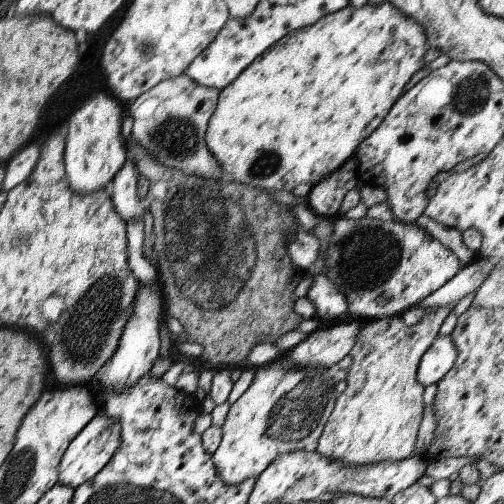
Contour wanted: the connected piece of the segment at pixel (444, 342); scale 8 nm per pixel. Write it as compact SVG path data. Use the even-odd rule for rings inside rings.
M451 335L436 337L421 358L417 368L417 379L422 386L437 384L454 366L457 350Z

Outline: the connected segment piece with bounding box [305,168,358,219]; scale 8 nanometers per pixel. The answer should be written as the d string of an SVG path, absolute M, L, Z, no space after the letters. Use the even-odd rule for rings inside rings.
M340 168L323 178L318 184L313 185L305 201L316 215L330 219L337 217L346 193L356 187L358 183L357 177L356 171L347 172Z

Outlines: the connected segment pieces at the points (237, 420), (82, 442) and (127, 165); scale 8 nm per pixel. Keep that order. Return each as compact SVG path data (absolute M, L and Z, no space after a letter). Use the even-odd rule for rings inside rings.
M284 352L270 364L256 367L250 386L229 408L221 426L223 430L221 443L212 455L215 467L226 484L233 485L250 477L256 478L278 455L300 449L317 450L320 435L338 398L337 380L334 380L334 372L338 370L338 366L295 367L287 361L286 354L288 352Z
M101 410L86 426L84 426L82 432L70 442L70 446L66 449L59 464L58 483L65 484L75 489L81 484L84 484L84 482L92 480L92 478L110 462L113 454L120 446L120 441L120 421L110 418Z
M132 158L126 159L110 182L109 193L113 205L126 223L132 219L143 219L144 216L142 200L136 193L136 182L139 176Z

